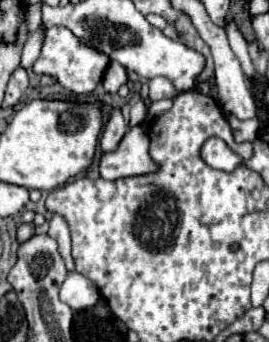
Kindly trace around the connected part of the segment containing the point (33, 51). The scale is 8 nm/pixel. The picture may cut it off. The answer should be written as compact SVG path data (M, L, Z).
M39 28L39 30L35 30L31 36L29 36L29 40L25 42L25 48L23 48L23 54L21 54L21 66L23 68L31 68L33 66L33 62L37 60L37 56L39 56L39 52L41 52L41 40L43 40L43 30Z

